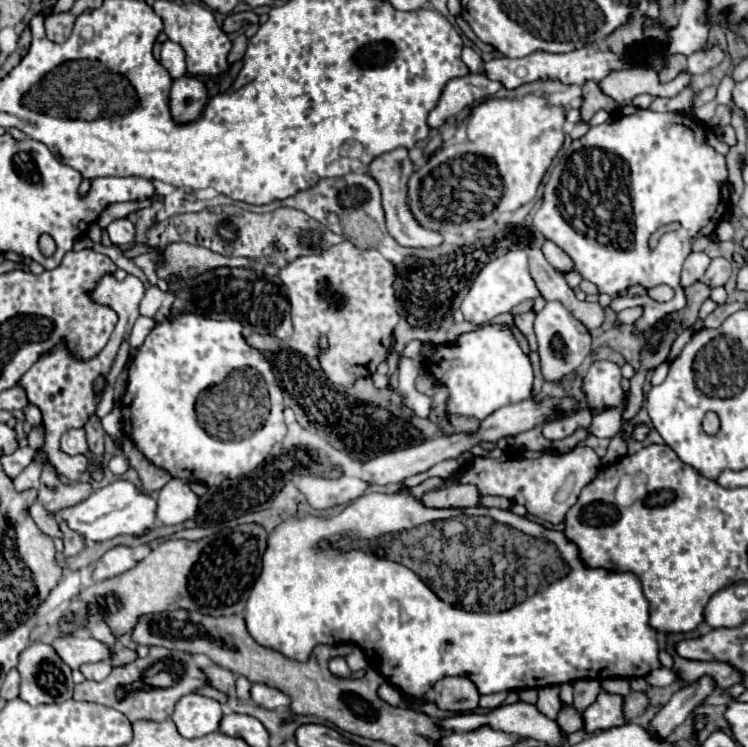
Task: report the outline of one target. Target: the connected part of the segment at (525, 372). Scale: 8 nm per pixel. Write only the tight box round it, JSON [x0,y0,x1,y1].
[426,326,534,420]

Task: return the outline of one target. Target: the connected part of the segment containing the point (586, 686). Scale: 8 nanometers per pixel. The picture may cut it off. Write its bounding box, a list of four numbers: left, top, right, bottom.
[572,680,602,714]

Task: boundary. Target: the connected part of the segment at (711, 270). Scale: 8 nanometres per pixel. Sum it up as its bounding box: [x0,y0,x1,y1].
[702,258,732,288]

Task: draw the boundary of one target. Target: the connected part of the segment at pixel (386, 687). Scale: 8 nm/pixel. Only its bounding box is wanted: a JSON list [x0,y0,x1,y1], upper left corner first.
[378,682,398,706]

